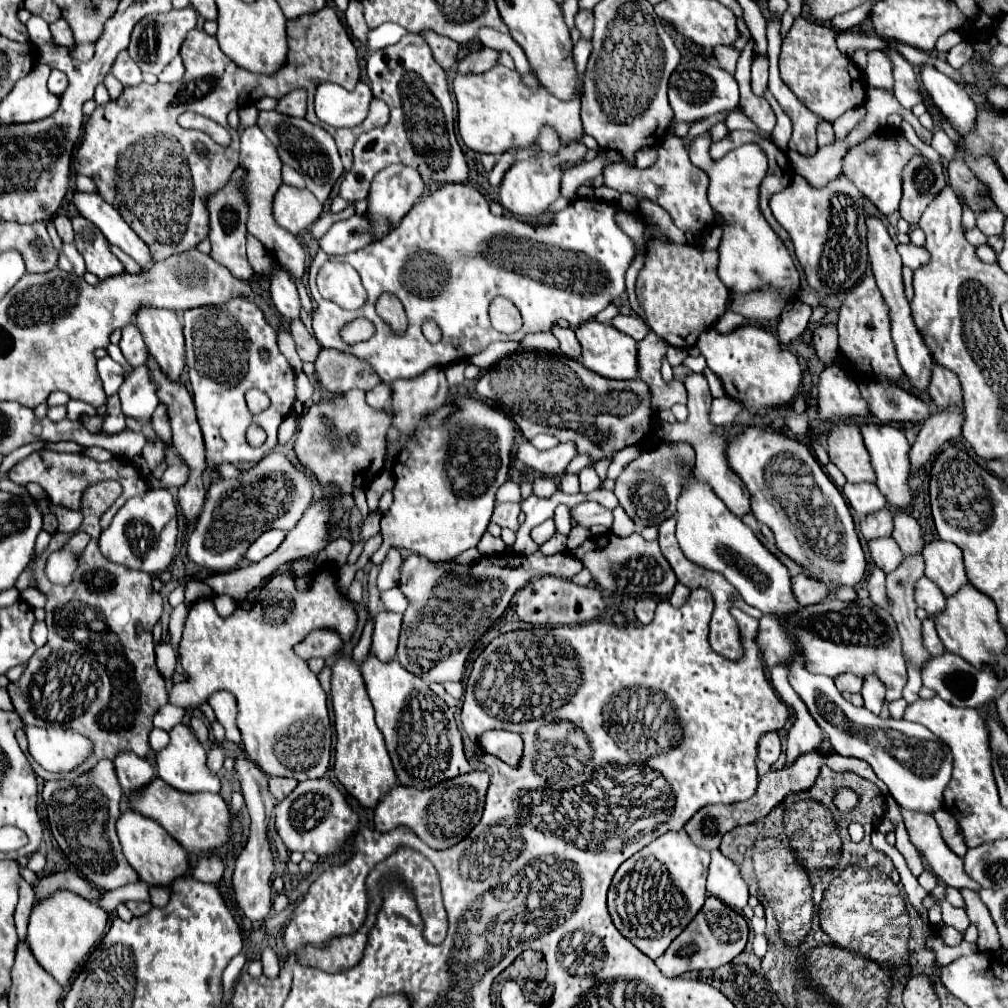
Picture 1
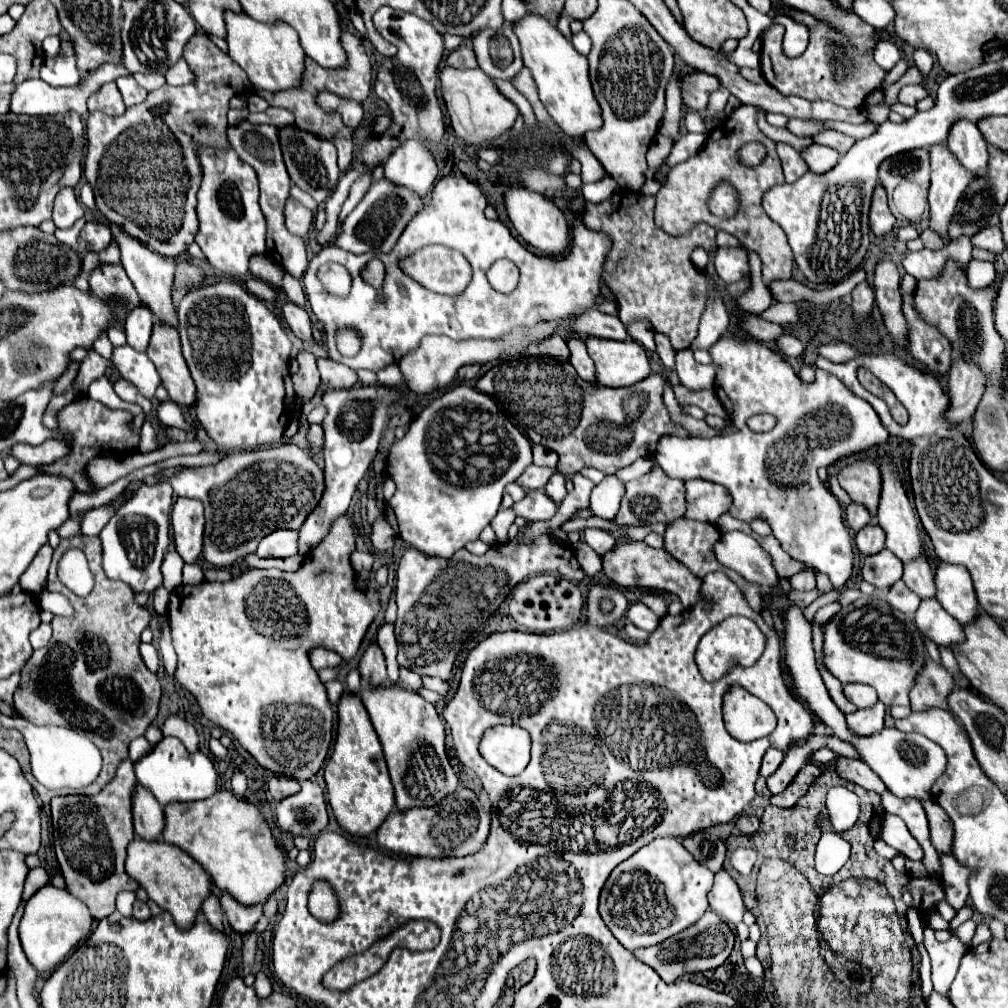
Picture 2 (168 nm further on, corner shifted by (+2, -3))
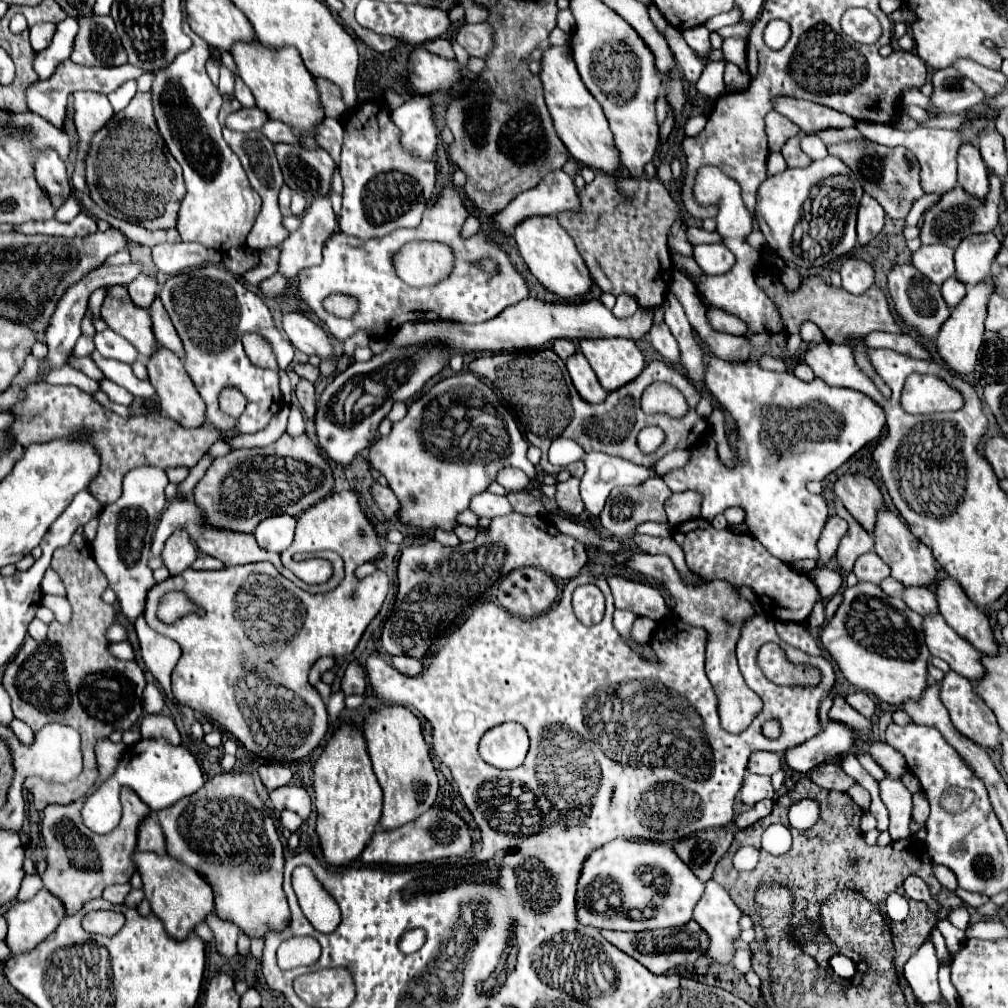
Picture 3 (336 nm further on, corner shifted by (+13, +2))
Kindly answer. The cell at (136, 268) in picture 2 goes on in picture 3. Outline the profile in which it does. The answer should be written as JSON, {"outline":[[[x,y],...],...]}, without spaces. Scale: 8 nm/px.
{"outline":[[[155,299],[151,307],[153,307],[153,327],[155,327],[153,331],[157,335],[157,341],[163,347],[167,347],[169,351],[173,351],[179,359],[183,359],[185,357],[183,343],[181,343],[181,339],[179,339],[179,335],[177,335],[177,331],[173,327],[173,323],[171,323],[171,319],[169,319],[163,303],[159,299]]]}

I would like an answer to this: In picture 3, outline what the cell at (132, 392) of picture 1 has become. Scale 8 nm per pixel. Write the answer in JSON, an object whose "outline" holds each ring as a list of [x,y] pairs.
{"outline":[[[109,327],[95,335],[95,349],[101,351],[101,355],[105,355],[109,359],[117,359],[117,361],[123,361],[129,365],[137,359],[137,351],[133,349],[133,345],[129,341],[125,341],[125,337],[113,333]]]}

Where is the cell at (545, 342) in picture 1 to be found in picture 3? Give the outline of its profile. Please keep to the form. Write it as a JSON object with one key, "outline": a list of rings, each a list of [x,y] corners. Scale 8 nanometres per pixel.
{"outline":[[[557,339],[555,345],[553,345],[553,351],[555,351],[563,361],[567,361],[571,355],[575,355],[575,353],[579,351],[579,347],[577,347],[575,341],[569,341],[569,339]]]}

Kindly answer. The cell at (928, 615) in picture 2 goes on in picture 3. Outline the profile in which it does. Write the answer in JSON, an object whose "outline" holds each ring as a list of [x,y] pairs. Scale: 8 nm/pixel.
{"outline":[[[929,615],[923,621],[925,629],[925,643],[931,651],[931,655],[941,657],[949,663],[953,671],[959,675],[977,681],[985,677],[985,667],[981,663],[981,653],[965,639],[961,639],[947,623],[941,619],[941,615]]]}

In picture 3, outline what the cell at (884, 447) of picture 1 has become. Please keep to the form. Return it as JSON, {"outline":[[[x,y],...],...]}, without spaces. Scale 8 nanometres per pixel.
{"outline":[[[885,509],[877,517],[877,527],[873,531],[873,537],[875,537],[875,553],[891,567],[891,577],[903,583],[905,589],[907,587],[929,587],[935,583],[937,565],[935,565],[935,557],[931,549],[923,541],[911,535],[907,525],[901,521],[901,517],[895,511]]]}

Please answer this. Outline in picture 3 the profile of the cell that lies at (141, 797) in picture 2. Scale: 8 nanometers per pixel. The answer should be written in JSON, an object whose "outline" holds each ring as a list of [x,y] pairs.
{"outline":[[[147,819],[145,823],[141,823],[137,849],[139,851],[153,851],[157,855],[165,855],[167,853],[165,851],[165,835],[163,835],[161,825],[157,823],[157,819]]]}

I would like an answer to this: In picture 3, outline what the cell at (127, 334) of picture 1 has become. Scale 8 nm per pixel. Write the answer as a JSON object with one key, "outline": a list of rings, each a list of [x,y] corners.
{"outline":[[[141,273],[133,283],[127,285],[129,295],[135,303],[139,303],[141,307],[147,307],[149,303],[155,301],[155,295],[159,295],[159,283],[155,277]]]}

